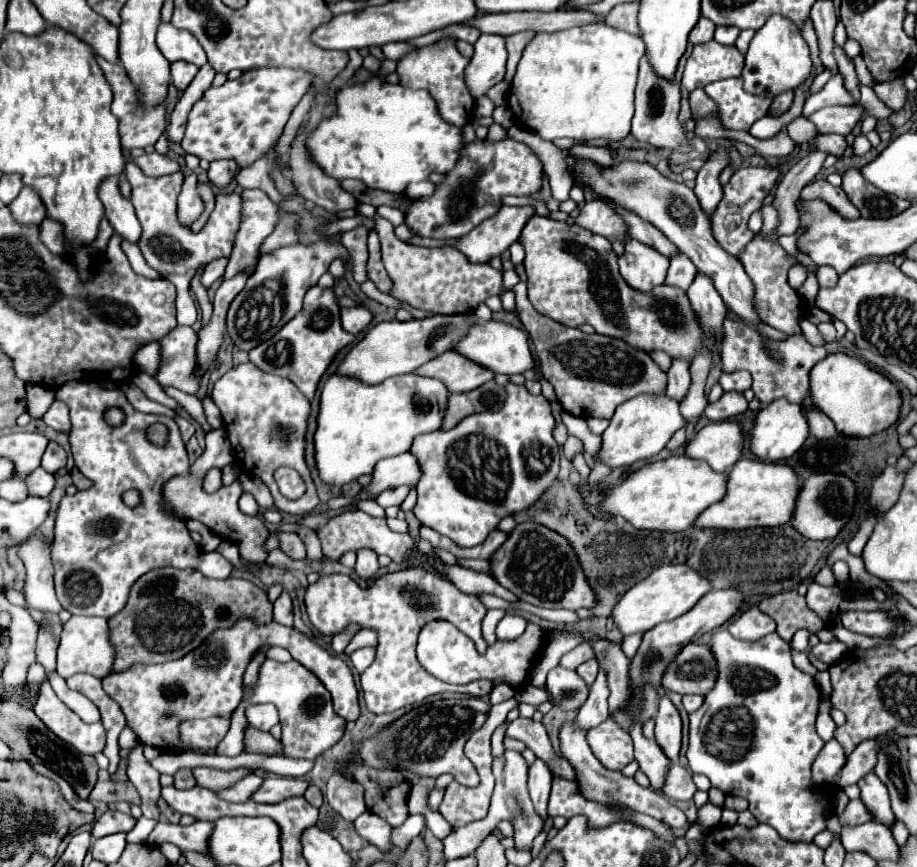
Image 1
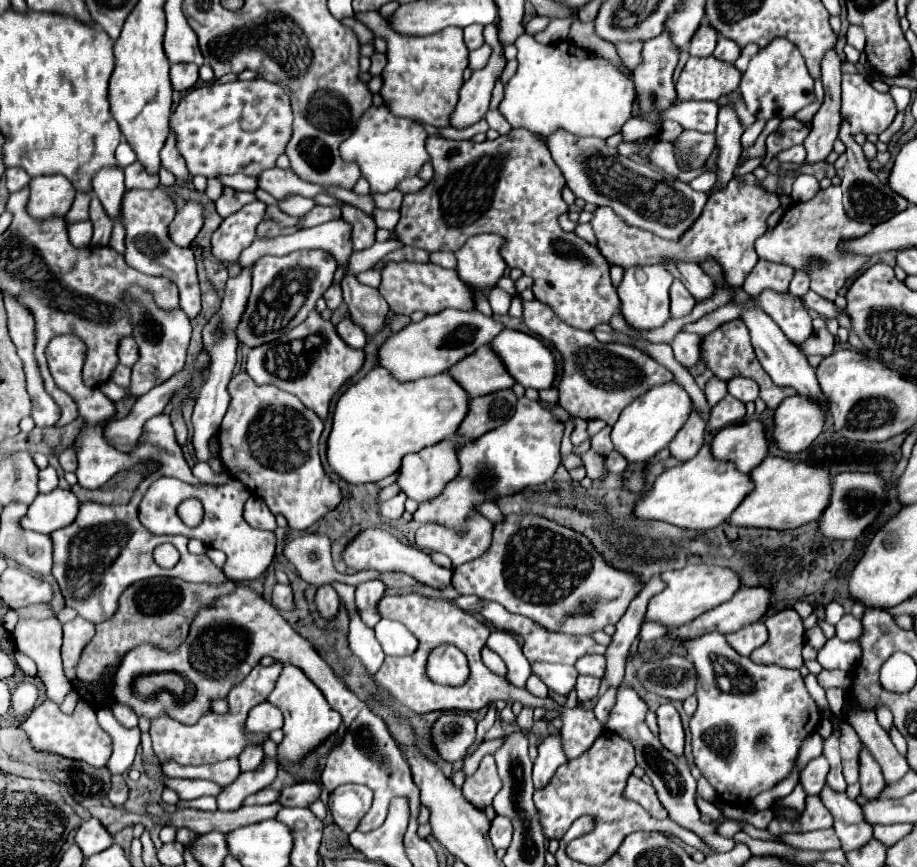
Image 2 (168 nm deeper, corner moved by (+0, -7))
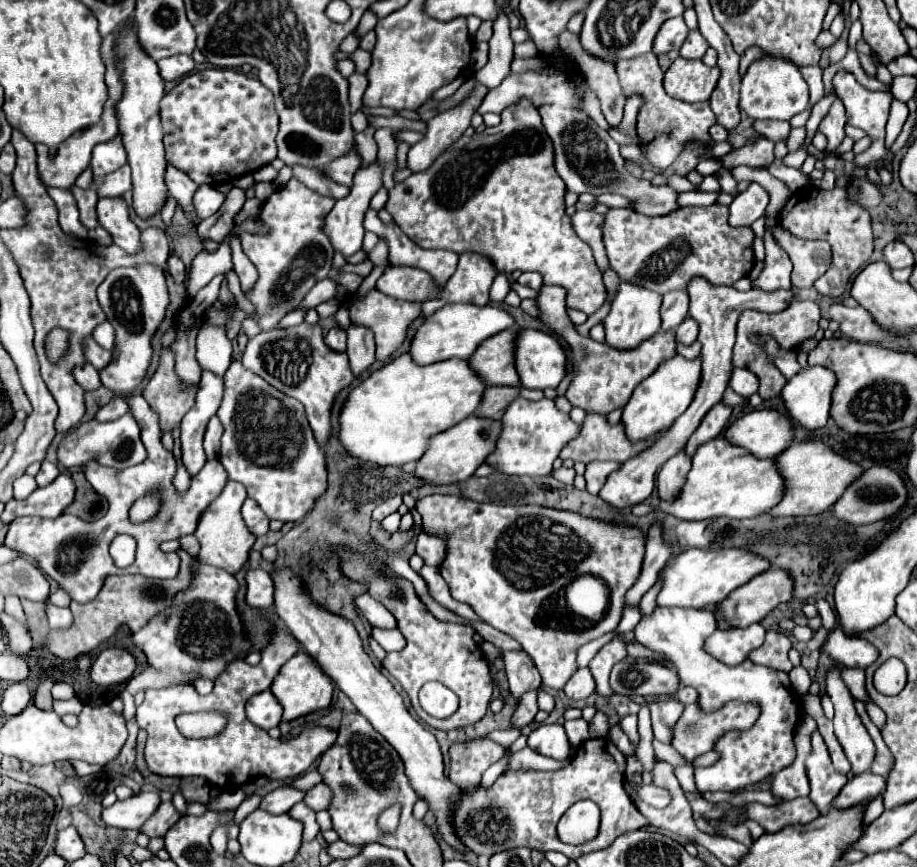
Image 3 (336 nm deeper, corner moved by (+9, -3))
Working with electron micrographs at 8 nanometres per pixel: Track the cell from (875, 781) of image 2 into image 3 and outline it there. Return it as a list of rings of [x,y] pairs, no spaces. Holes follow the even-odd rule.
[[[835,666],[827,670],[825,684],[827,684],[827,694],[835,706],[835,718],[833,718],[835,736],[841,742],[853,766],[853,774],[861,774],[869,770],[869,764],[873,762],[873,756],[875,756],[873,740],[867,734],[865,726],[861,724],[853,706],[855,698],[851,696],[849,688],[841,680],[841,674]]]

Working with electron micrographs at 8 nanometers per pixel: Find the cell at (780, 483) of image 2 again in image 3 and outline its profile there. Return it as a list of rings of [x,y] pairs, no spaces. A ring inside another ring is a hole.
[[[823,442],[791,444],[791,448],[777,456],[775,462],[779,466],[781,476],[785,478],[787,494],[777,504],[777,508],[769,510],[771,516],[809,516],[827,512],[843,496],[843,492],[865,472],[863,466],[837,454],[831,446]]]

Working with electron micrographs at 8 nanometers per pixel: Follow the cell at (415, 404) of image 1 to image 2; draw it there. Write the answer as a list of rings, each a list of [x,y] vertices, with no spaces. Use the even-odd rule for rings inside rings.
[[[374,368],[358,382],[352,382],[346,388],[346,392],[336,400],[332,416],[332,432],[326,442],[328,466],[348,484],[366,484],[384,480],[398,470],[402,456],[410,452],[420,452],[426,446],[448,440],[458,430],[462,416],[466,416],[466,400],[470,400],[470,396],[448,374],[438,374],[412,382],[398,382],[392,376],[388,376],[386,370]]]

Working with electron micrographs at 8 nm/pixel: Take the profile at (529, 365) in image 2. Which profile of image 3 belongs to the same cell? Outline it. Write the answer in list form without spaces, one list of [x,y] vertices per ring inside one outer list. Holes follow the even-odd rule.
[[[541,330],[519,332],[515,360],[523,388],[557,388],[567,374],[567,354],[561,342]]]

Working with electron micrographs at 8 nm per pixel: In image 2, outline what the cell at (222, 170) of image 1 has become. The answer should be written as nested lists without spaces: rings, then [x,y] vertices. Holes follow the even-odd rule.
[[[224,188],[222,196],[216,200],[216,210],[222,218],[238,212],[244,204],[256,200],[254,194],[246,194],[246,192],[236,192],[234,188]]]

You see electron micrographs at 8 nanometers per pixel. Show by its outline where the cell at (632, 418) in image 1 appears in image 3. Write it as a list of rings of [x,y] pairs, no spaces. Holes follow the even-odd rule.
[[[675,354],[673,358],[661,362],[659,368],[635,388],[631,400],[623,408],[621,420],[625,424],[627,436],[631,440],[643,440],[663,428],[669,428],[693,402],[699,382],[701,382],[701,356],[687,360],[681,354]]]

